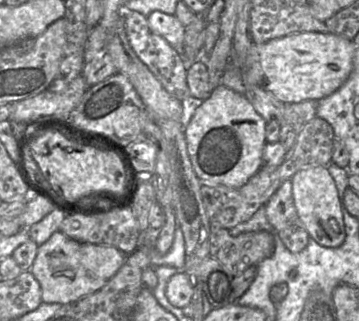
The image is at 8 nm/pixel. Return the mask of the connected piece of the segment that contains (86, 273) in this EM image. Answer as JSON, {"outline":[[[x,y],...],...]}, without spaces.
{"outline":[[[58,230],[38,246],[30,271],[40,284],[42,302],[64,305],[101,289],[122,267],[128,255],[112,246],[78,242]]]}

